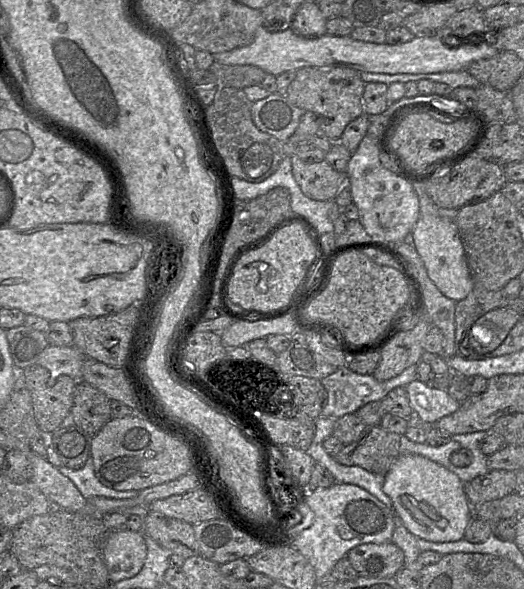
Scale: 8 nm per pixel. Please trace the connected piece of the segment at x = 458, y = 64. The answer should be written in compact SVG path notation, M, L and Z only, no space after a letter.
M258 27L252 42L231 51L212 54L214 61L226 65L253 65L266 74L279 75L285 71L297 71L303 67L348 67L358 72L385 74L432 74L467 69L474 61L498 54L494 43L477 43L449 47L442 41L442 31L424 36L414 36L402 44L358 41L348 36L324 34L320 37L303 37L290 27L280 31L268 31Z

